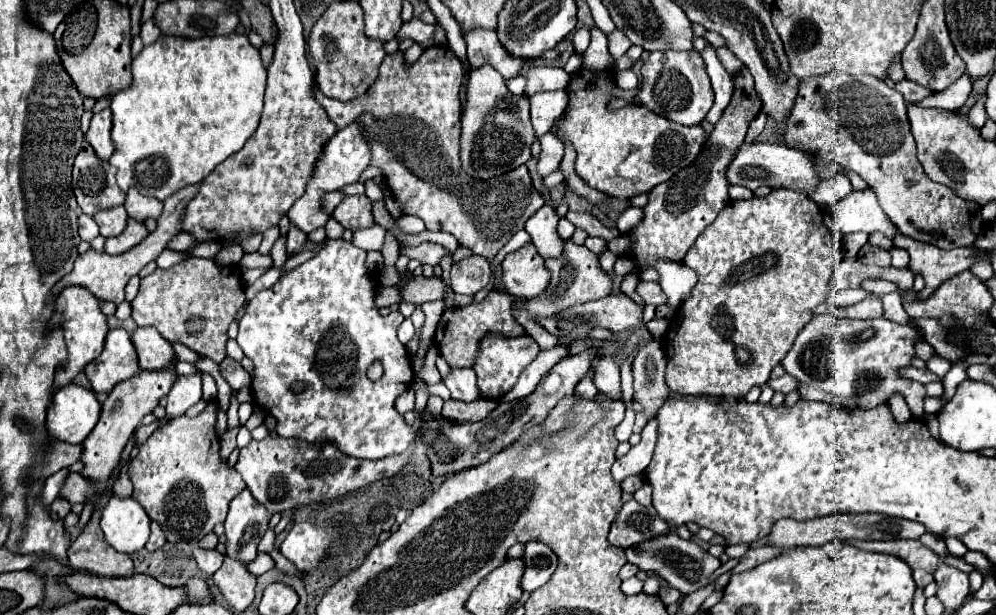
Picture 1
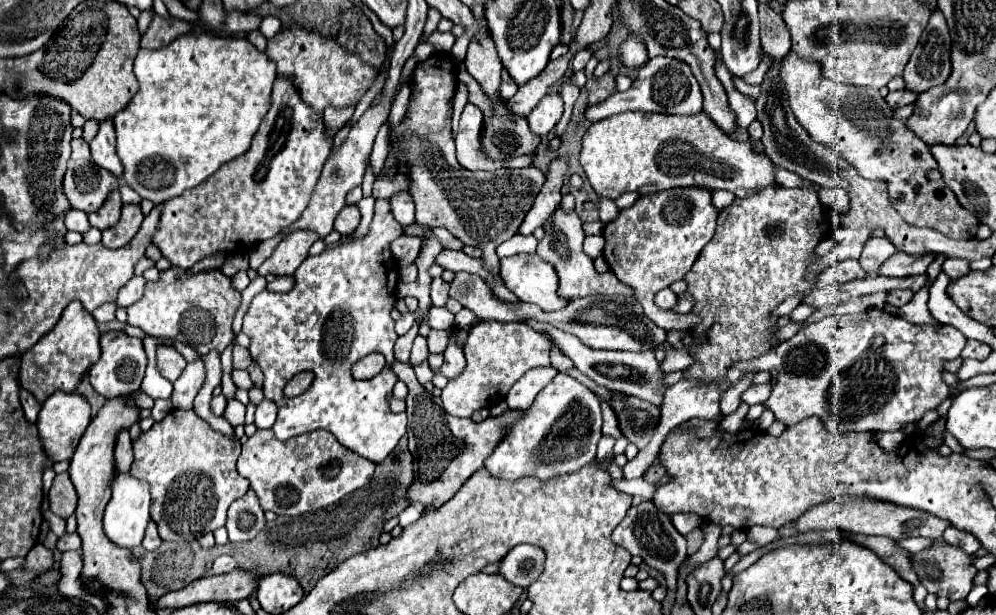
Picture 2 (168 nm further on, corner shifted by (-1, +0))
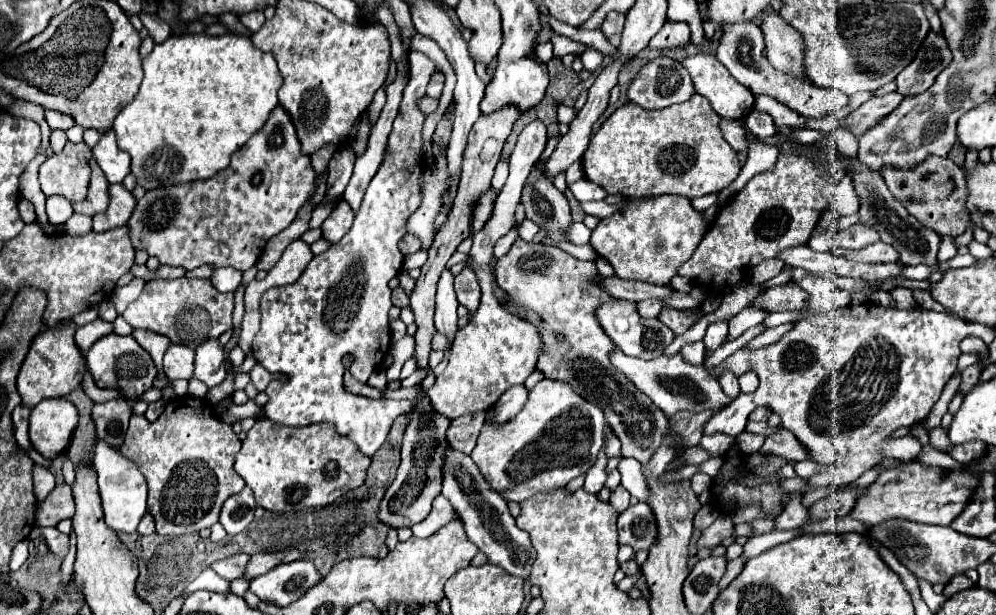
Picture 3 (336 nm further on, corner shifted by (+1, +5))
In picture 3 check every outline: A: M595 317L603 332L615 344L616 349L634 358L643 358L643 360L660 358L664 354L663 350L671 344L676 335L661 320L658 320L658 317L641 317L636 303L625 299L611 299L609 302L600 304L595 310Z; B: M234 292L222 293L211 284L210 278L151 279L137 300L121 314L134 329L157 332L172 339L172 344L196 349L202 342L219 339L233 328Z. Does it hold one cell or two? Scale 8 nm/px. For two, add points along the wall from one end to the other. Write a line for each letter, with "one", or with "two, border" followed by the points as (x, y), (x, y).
A: one
B: one

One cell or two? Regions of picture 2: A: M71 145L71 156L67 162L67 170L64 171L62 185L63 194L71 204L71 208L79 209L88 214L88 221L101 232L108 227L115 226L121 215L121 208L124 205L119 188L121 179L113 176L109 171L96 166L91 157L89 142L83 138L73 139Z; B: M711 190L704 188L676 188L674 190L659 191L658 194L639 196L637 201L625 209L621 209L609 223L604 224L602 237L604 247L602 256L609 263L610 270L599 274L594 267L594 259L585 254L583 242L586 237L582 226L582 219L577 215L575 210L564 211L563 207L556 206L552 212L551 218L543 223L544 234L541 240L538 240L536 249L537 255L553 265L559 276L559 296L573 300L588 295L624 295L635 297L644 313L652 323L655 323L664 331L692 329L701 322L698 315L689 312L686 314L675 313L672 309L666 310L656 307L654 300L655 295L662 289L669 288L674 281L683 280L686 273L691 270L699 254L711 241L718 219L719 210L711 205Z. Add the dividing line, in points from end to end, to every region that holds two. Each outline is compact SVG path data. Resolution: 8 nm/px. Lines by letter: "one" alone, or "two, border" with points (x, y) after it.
A: two, border (117, 188), (106, 197), (99, 208), (87, 213)
B: two, border (610, 269), (621, 282), (633, 290), (634, 296)

